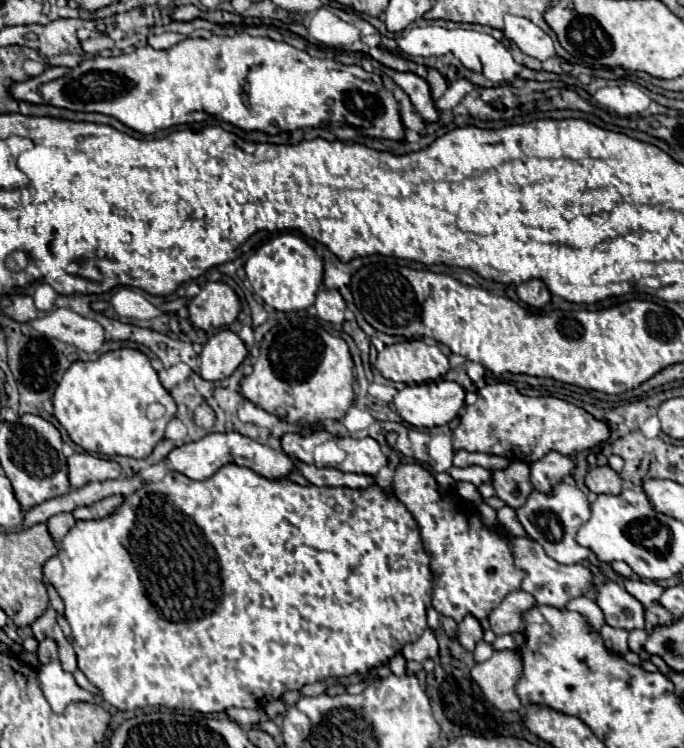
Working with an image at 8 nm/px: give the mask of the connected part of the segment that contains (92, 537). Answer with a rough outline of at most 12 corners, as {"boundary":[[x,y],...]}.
{"boundary":[[225,464],[43,566],[119,710],[263,708],[427,628],[379,488]]}

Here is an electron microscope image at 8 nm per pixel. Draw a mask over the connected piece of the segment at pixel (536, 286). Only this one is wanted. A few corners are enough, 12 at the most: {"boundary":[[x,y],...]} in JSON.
{"boundary":[[541,280],[519,284],[517,294],[525,304],[541,308],[551,292]]}

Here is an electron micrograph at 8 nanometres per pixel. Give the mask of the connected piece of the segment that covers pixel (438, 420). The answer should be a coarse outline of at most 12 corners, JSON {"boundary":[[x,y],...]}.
{"boundary":[[451,380],[405,386],[393,400],[415,428],[449,424],[465,406]]}

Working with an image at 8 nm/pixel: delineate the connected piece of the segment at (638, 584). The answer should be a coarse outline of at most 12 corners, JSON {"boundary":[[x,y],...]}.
{"boundary":[[625,580],[625,590],[651,606],[663,588],[655,582]]}

